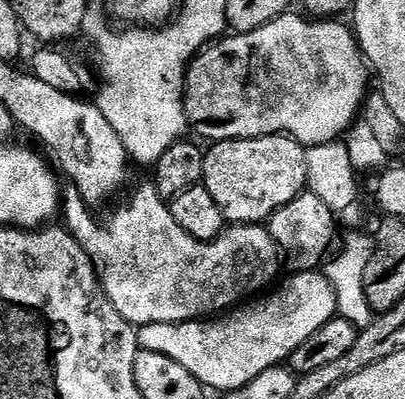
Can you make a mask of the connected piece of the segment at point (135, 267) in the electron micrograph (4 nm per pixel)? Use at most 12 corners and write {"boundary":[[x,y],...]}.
{"boundary":[[155,183],[108,228],[69,187],[63,227],[133,326],[227,313],[271,289],[258,224],[209,244]]}

